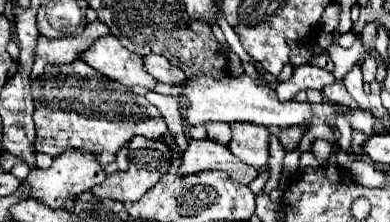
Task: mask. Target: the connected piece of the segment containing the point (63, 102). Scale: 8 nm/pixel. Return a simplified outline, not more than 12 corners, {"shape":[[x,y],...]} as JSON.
{"shape":[[81,59],[31,83],[37,151],[117,153],[163,119]]}

